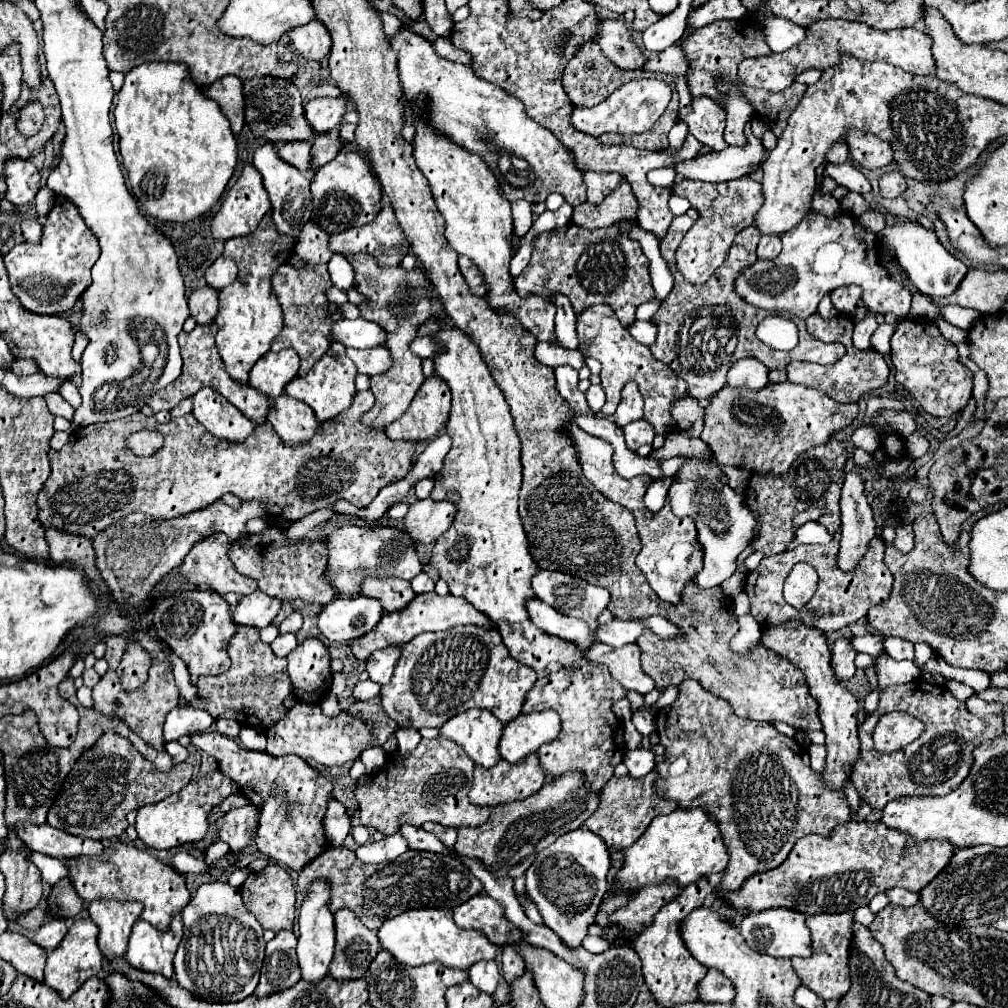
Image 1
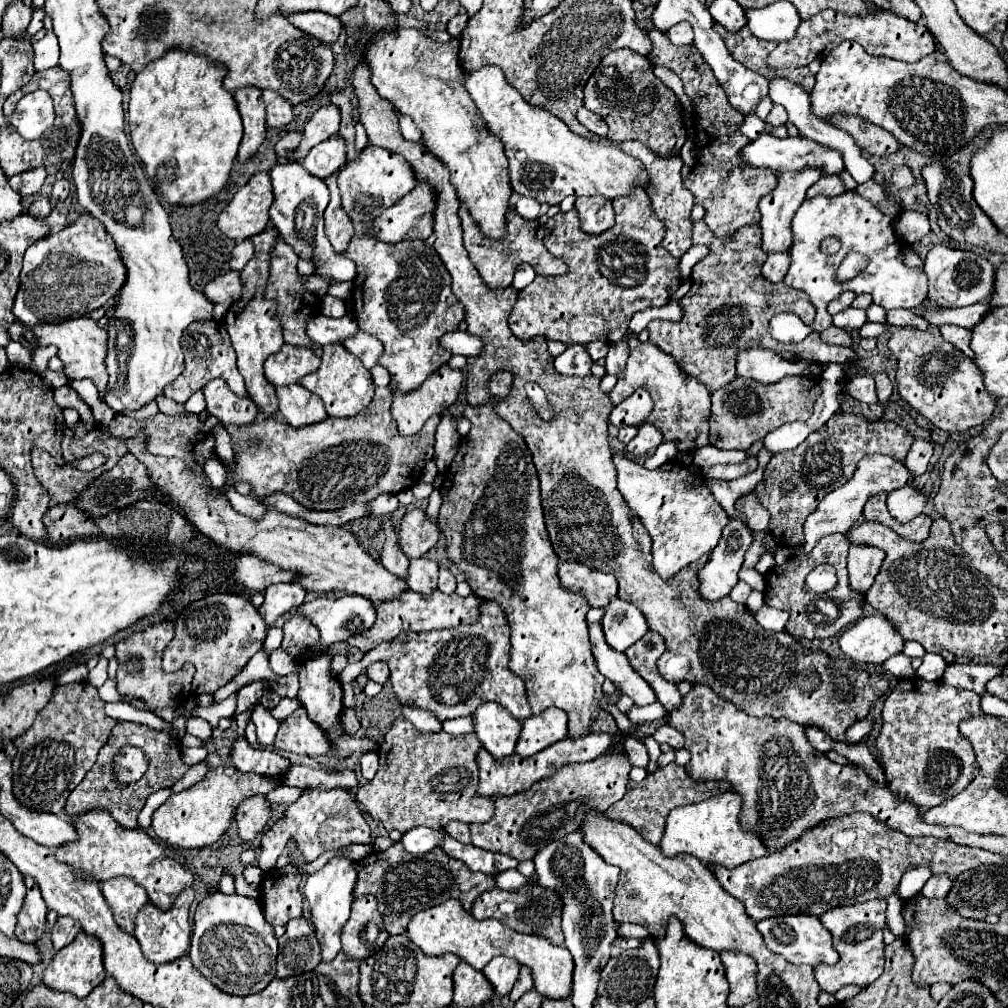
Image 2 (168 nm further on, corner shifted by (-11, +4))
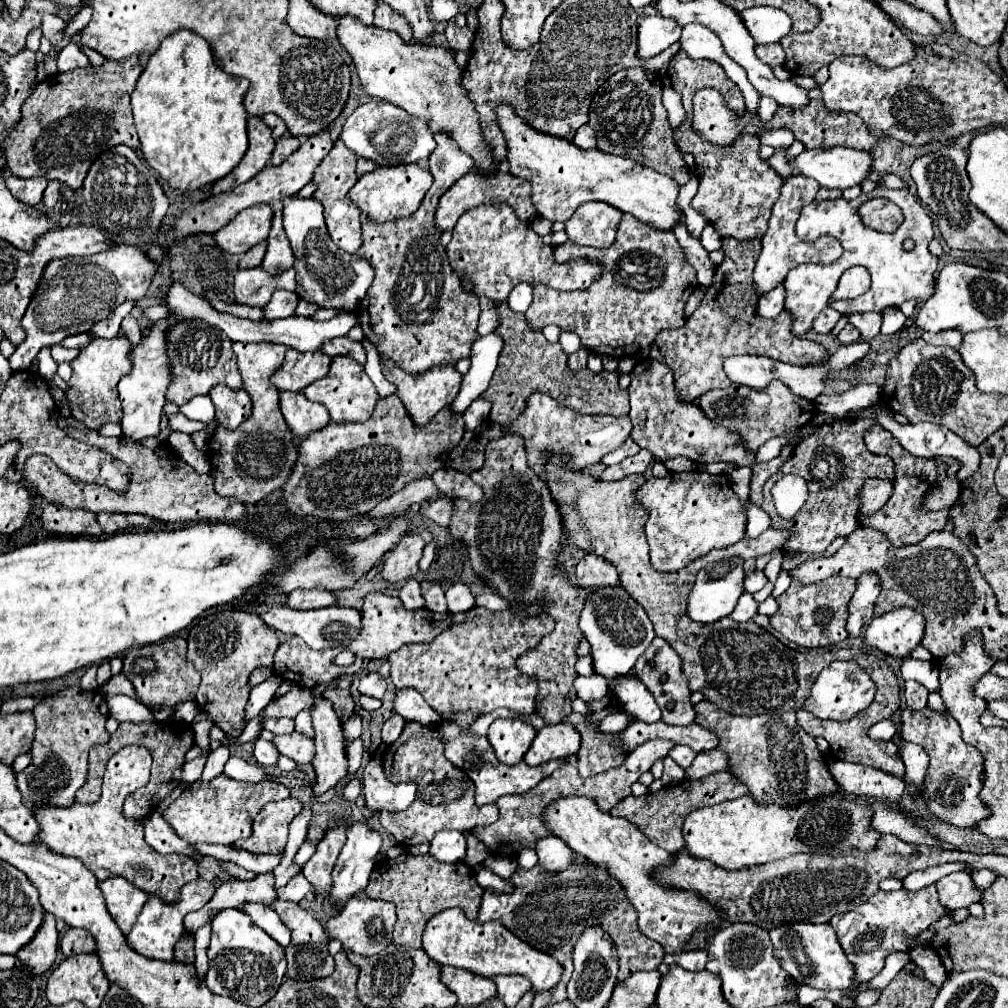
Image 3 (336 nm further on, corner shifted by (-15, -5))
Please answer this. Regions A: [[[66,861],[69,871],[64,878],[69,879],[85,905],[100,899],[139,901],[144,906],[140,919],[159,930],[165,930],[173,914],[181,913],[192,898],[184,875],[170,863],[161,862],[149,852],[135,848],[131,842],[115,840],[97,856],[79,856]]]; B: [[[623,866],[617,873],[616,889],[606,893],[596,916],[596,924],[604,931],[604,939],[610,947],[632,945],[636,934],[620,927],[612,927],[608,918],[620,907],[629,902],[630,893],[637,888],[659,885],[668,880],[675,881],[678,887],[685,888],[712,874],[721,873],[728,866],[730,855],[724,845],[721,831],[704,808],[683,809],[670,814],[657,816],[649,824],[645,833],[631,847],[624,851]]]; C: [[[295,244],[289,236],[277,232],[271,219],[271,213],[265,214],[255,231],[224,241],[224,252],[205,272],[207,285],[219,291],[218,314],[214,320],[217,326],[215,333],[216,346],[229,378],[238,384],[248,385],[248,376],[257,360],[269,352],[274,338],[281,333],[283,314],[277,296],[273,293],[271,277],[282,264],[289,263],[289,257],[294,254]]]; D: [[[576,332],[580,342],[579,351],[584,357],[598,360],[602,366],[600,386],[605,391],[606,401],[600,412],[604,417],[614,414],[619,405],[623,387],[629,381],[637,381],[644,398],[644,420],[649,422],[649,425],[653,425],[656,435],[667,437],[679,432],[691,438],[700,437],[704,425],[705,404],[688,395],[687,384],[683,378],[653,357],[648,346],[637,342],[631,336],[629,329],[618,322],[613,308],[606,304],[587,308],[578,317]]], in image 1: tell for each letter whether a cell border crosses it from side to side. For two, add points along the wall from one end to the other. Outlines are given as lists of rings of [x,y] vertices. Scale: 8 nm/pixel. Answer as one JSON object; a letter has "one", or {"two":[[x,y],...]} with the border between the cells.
{"A":"one","B":"one","C":{"two":[[222,255],[231,258],[236,263],[237,272],[232,281],[219,291]]},"D":{"two":[[687,395],[677,399],[670,407],[678,431]]}}

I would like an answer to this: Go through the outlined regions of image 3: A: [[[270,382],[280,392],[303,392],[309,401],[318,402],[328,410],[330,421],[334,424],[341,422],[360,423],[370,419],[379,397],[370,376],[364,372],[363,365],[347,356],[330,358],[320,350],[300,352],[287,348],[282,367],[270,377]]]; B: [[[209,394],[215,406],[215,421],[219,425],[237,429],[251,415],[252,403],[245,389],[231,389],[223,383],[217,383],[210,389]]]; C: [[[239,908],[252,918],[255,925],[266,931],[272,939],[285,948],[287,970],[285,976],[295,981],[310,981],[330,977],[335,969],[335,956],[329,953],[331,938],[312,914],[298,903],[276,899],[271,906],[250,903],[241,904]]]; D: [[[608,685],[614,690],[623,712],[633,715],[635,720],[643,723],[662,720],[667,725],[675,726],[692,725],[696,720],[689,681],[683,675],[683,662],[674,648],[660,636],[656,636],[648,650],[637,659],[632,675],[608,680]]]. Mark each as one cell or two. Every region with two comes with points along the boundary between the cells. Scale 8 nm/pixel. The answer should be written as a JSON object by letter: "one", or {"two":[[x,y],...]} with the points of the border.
{"A":{"two":[[332,358],[327,372],[310,382],[303,391]]},"B":"one","C":{"two":[[271,906],[280,921],[290,932],[290,941],[284,947]]},"D":{"two":[[632,674],[637,677],[651,694],[660,709],[662,719]]}}

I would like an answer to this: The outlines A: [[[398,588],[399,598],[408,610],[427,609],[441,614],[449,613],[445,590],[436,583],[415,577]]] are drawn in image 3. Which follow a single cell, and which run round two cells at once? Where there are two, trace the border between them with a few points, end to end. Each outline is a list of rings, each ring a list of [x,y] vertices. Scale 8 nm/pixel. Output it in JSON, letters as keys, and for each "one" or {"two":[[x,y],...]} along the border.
{"A":{"two":[[420,580],[420,592],[425,601],[425,608]]}}

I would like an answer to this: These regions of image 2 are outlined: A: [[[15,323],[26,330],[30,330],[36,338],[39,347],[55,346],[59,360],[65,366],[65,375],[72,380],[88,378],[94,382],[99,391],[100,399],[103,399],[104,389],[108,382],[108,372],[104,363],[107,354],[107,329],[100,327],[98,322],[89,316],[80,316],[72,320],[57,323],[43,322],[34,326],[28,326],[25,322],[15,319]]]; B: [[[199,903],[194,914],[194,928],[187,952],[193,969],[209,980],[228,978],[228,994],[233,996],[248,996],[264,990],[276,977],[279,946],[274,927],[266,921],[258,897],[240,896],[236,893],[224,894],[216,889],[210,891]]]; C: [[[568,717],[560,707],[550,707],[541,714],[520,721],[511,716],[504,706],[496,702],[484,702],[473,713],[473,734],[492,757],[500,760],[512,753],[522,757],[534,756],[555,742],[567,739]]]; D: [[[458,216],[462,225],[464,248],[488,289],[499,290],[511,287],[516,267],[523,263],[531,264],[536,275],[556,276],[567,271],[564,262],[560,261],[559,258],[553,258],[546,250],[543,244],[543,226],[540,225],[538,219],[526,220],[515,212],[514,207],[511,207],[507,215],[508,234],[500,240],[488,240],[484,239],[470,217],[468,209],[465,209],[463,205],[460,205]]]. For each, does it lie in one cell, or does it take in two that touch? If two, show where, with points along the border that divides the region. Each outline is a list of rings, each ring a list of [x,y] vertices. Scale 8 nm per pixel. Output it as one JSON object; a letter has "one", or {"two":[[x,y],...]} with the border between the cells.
{"A":"one","B":"one","C":{"two":[[521,721],[521,728],[514,745],[515,752]]},"D":"one"}

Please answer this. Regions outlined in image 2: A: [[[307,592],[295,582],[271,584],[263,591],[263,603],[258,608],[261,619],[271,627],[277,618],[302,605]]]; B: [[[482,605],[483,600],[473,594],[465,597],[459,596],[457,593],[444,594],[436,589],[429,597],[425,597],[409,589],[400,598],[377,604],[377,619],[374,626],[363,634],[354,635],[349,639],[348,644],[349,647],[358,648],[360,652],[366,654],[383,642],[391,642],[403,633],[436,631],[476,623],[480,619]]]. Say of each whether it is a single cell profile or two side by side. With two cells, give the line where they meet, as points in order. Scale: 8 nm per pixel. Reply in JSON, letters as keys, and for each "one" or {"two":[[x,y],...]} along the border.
{"A":"one","B":"one"}

